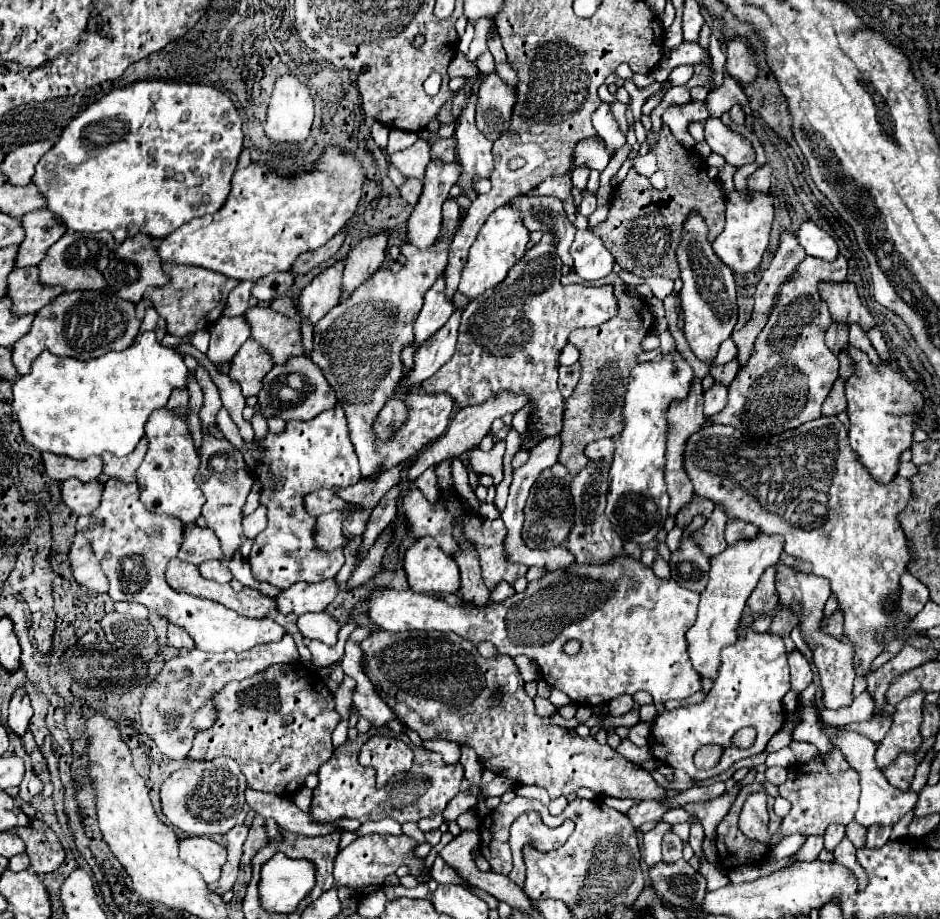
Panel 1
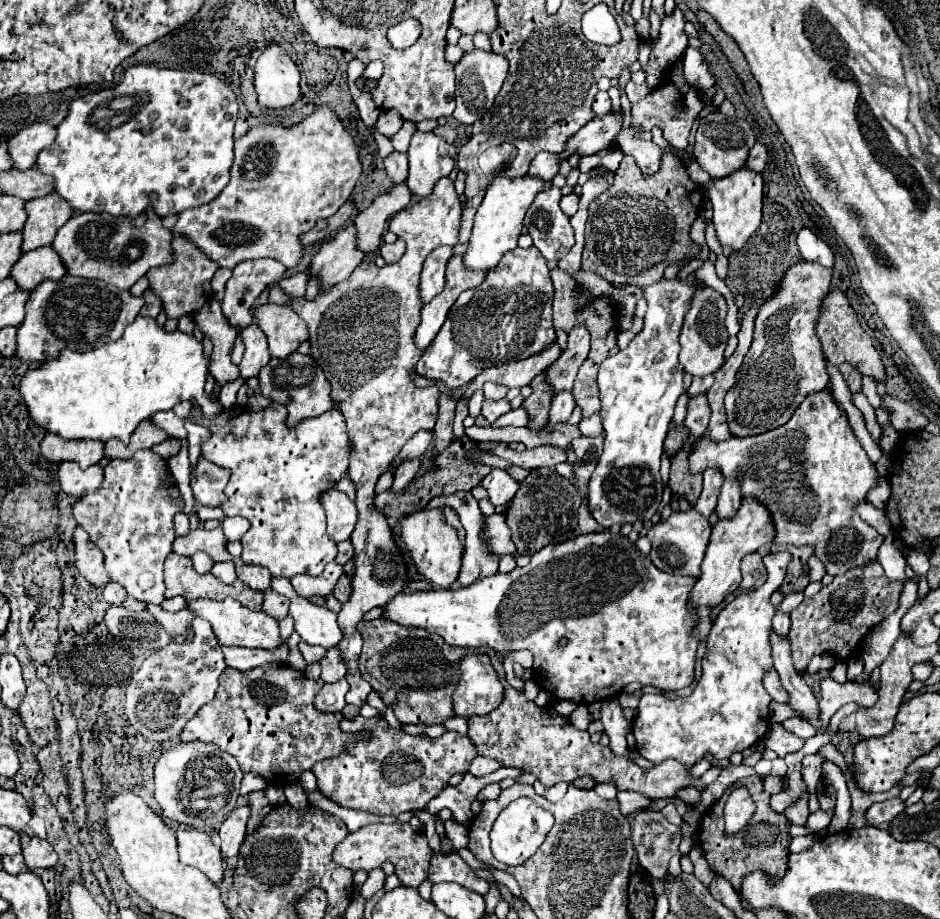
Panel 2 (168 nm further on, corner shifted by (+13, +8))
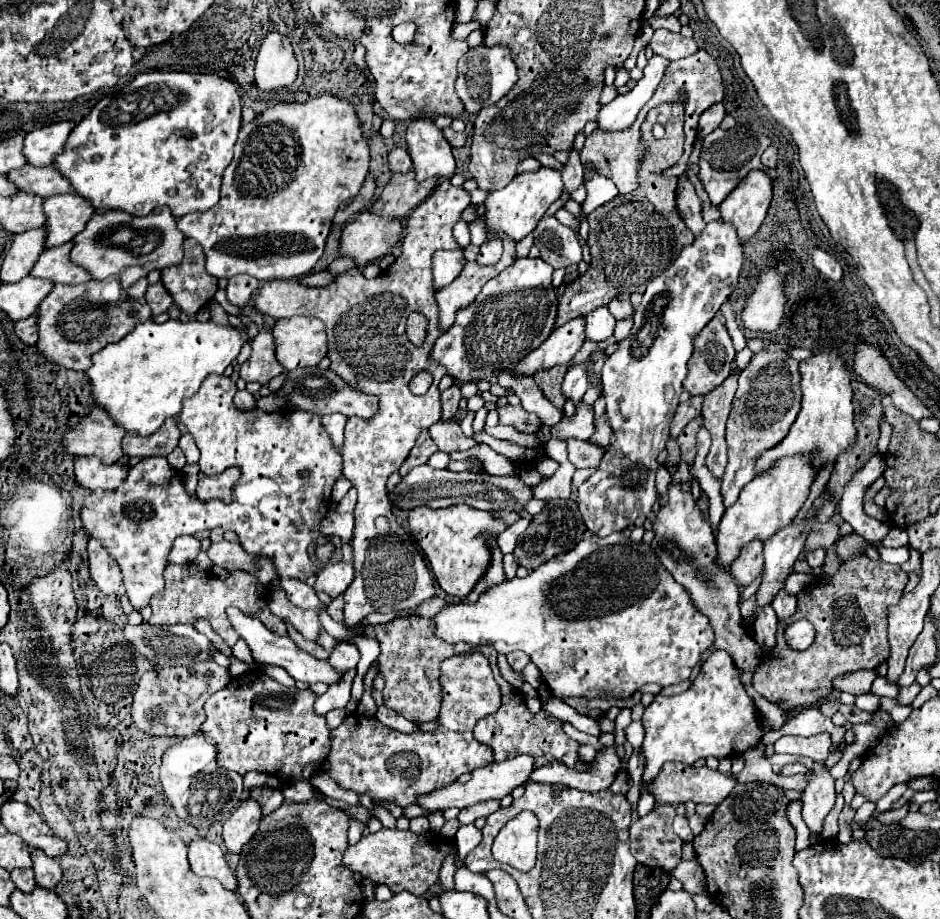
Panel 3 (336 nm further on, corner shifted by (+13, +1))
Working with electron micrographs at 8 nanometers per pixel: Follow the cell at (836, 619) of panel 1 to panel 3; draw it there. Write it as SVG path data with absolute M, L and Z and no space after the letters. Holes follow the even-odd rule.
M866 554L858 556L856 560L850 560L848 564L842 564L838 574L830 578L828 584L818 584L818 586L810 586L804 588L802 592L798 592L798 608L796 614L788 620L780 620L778 622L778 644L780 644L780 660L764 660L764 672L756 672L752 686L754 690L764 696L770 702L780 704L784 710L788 708L796 708L796 706L806 706L806 704L814 704L818 700L822 700L824 696L828 696L828 692L834 688L832 680L838 674L846 674L846 672L858 672L858 670L866 670L866 668L876 668L878 664L888 660L888 606L898 604L902 598L902 590L908 582L908 574L894 564L886 564L882 560L872 562ZM806 618L814 630L816 630L816 638L812 642L812 646L808 650L792 650L786 644L784 638L784 630L794 622Z

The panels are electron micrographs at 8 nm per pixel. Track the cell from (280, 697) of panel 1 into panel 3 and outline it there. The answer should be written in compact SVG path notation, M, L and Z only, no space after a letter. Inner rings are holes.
M248 672L232 678L206 700L206 722L200 732L216 742L216 760L226 770L242 776L250 770L278 776L282 770L284 784L312 780L330 752L330 728L324 716L314 714L314 700L310 688L288 688L264 672Z

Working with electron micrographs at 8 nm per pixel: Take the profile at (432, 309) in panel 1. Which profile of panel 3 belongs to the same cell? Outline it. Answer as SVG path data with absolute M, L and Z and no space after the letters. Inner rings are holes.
M438 250L432 256L432 274L434 274L434 290L448 286L464 266L462 250Z

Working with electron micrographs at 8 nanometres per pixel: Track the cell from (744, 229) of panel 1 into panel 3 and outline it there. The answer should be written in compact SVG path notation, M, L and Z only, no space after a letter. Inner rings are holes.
M752 170L718 206L720 220L730 222L736 228L740 242L746 242L758 232L760 224L764 222L770 200L772 180L766 172Z

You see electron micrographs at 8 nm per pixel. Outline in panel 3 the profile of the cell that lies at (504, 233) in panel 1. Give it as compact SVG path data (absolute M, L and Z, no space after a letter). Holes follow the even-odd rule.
M544 166L538 172L522 172L502 190L490 192L486 202L484 202L486 212L482 216L488 238L480 246L476 262L480 266L496 264L502 256L502 250L504 250L504 238L508 238L512 242L520 242L526 234L532 232L536 222L546 214L548 206L560 198L560 194L562 194L560 172L556 172L552 168L544 168Z

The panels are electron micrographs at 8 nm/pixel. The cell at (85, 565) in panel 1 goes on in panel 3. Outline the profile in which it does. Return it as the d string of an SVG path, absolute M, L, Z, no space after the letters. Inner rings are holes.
M96 538L88 540L88 564L90 564L90 578L104 594L114 594L120 588L122 584L120 568L116 560L112 560L108 552L104 552L104 546Z

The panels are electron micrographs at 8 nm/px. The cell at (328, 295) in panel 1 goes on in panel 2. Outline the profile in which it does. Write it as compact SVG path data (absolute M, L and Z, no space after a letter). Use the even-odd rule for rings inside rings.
M350 223L322 243L320 251L312 257L310 273L320 275L320 289L328 289L330 285L344 281L364 257L364 251L356 245L356 225Z

